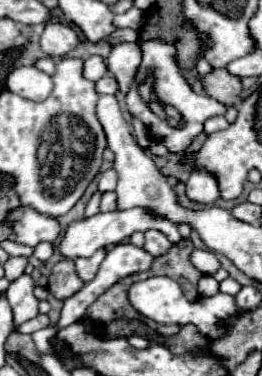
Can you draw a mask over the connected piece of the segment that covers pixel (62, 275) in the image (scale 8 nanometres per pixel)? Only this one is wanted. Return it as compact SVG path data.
M63 259L63 261L59 261L59 263L53 267L53 271L51 271L51 275L49 275L49 283L47 283L49 291L51 291L53 297L59 299L59 301L69 299L69 297L71 297L73 293L77 293L77 289L81 289L83 285L85 285L85 283L79 279L79 275L77 275L77 271L75 271L75 263L69 261L69 259Z

